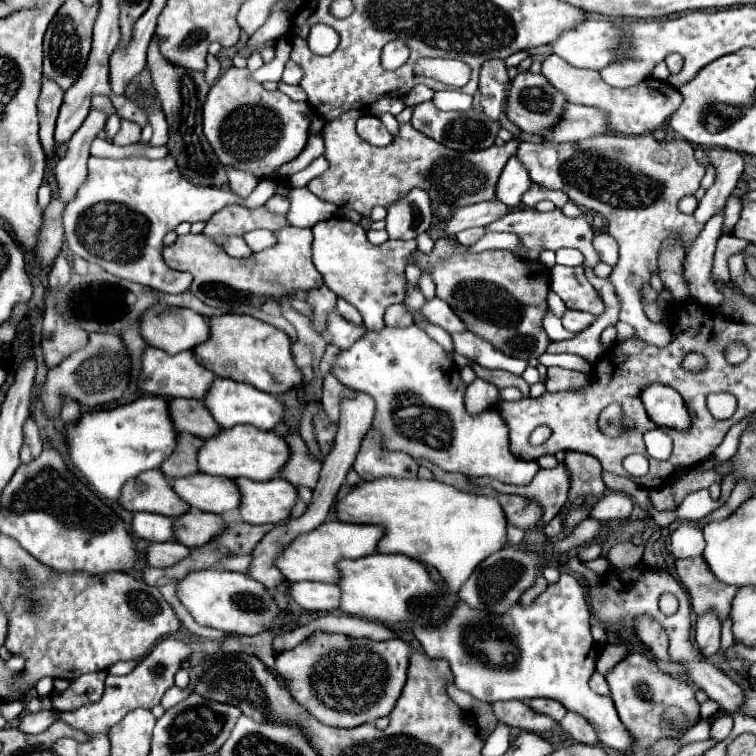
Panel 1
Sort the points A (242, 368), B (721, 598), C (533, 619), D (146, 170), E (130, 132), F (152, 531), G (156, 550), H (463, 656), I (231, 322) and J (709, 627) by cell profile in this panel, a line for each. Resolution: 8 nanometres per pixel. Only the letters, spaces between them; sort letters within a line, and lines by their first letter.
A I
B
C H
D
E
F
G
J

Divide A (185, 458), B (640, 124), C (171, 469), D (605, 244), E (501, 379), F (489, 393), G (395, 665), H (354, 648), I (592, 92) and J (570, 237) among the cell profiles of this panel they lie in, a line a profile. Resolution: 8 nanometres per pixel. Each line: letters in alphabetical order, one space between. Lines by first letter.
A C
B I
D
E
F
G H
J

